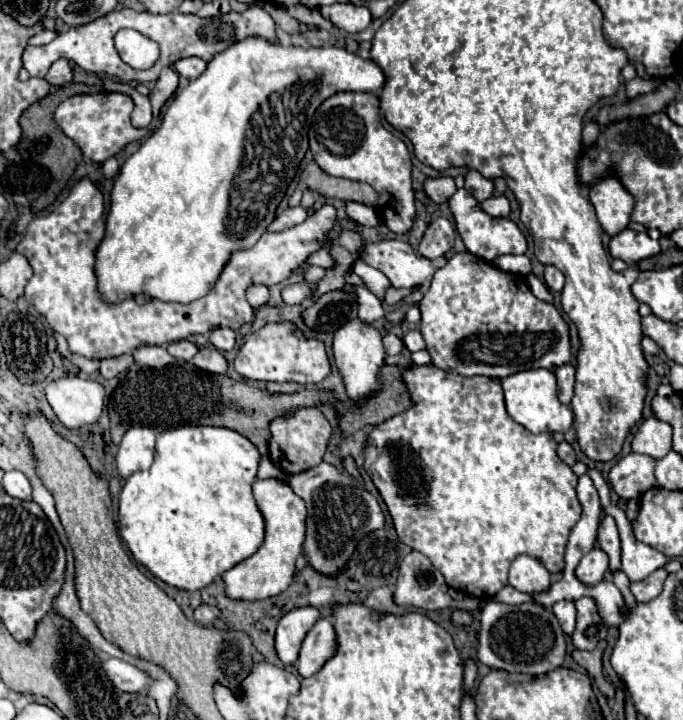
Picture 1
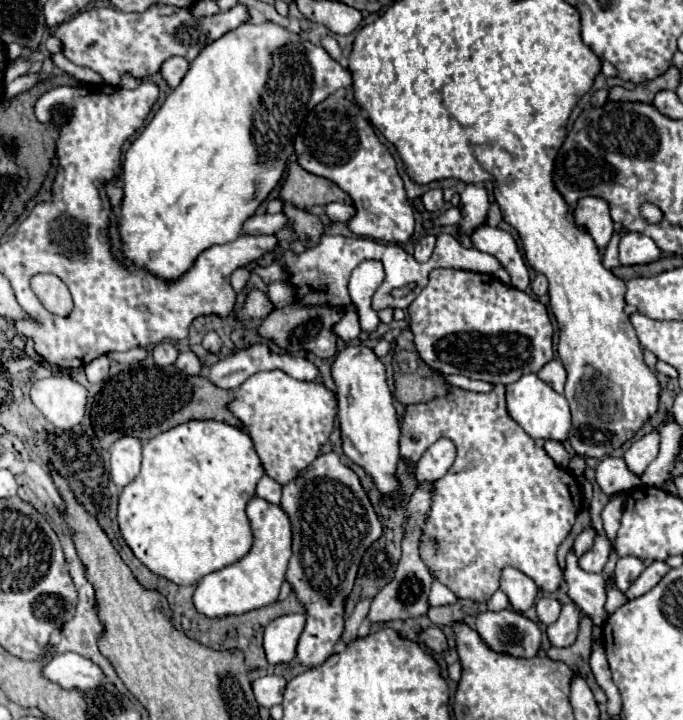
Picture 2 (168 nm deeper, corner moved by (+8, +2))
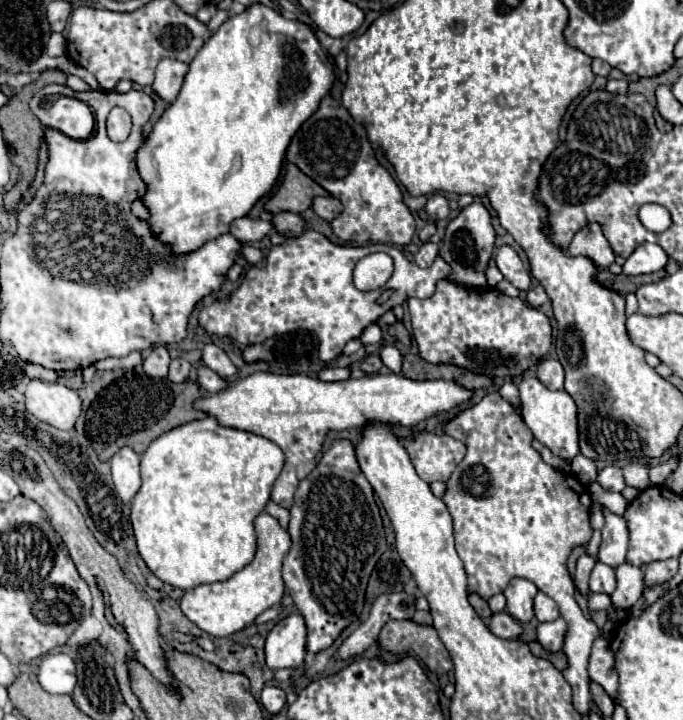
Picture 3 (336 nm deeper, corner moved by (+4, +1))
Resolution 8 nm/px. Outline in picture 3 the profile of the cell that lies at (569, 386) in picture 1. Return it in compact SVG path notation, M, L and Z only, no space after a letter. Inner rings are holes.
M542 359L542 363L536 369L536 377L548 389L564 389L564 369L556 359Z

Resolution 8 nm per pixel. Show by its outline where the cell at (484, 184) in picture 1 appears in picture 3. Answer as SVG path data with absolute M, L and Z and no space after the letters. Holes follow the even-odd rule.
M476 199L474 203L464 207L446 227L446 235L440 245L440 255L452 265L454 273L448 279L454 283L460 283L464 287L486 289L488 283L484 277L484 269L488 265L488 259L494 253L494 241L496 241L496 233L492 227L492 217L490 217L488 209L484 207L484 203L480 199Z

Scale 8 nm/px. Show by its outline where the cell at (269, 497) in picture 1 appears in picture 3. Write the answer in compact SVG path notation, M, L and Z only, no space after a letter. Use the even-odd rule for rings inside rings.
M262 511L254 519L254 529L258 537L258 551L252 563L248 563L244 569L236 571L230 579L218 581L218 583L208 583L208 585L198 585L194 589L188 589L182 597L182 611L184 615L194 621L202 631L214 635L214 637L224 637L230 633L240 631L244 625L250 625L262 611L268 607L280 603L284 595L284 581L282 581L282 559L292 547L292 539L288 529L284 529L278 519Z

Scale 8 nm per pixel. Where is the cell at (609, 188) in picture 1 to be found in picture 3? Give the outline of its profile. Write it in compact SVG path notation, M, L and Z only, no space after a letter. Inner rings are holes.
M596 221L588 223L584 229L580 229L574 235L574 239L568 247L568 253L590 257L596 263L596 267L608 267L610 263L614 263L612 247L608 245L608 239L604 237L602 225Z

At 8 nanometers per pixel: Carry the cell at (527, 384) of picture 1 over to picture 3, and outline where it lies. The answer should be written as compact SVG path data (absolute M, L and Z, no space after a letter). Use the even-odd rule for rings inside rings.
M524 377L518 385L520 403L522 403L522 417L532 431L534 439L546 445L554 455L564 457L570 461L578 449L578 423L576 423L576 405L566 391L550 391L544 387L536 377Z

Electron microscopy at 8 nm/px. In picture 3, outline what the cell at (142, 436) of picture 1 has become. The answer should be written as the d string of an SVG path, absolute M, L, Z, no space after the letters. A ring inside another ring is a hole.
M122 447L112 459L112 479L114 479L114 489L116 495L122 501L132 501L136 491L140 489L140 455L134 449Z

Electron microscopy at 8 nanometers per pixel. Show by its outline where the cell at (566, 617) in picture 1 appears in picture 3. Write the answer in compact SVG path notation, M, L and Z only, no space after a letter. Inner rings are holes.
M538 593L534 599L534 611L536 611L536 619L540 623L546 621L556 621L556 617L560 617L558 613L558 605L554 603L554 599L550 599L546 593Z

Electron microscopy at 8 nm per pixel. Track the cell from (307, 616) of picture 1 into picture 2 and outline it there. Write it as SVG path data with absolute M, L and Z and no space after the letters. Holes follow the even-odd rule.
M288 614L272 620L264 628L264 650L270 664L292 662L296 656L296 644L304 630L304 614Z

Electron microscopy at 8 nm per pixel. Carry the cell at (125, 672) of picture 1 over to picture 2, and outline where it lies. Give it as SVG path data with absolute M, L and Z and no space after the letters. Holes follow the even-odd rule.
M62 652L52 656L42 666L42 676L64 690L82 690L82 692L92 690L106 682L106 676L100 672L100 668L96 668L96 664L74 652Z

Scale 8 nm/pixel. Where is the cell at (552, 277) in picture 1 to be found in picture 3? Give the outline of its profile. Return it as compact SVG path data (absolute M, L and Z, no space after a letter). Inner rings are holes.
M538 285L538 287L534 287L534 289L528 291L528 305L540 307L540 305L546 303L546 301L548 301L548 295L546 295L546 291L544 291L542 285Z

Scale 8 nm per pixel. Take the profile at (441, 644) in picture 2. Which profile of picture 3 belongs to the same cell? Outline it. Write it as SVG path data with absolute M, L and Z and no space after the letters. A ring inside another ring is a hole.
M388 621L382 631L380 631L380 645L388 651L394 653L406 653L406 651L414 651L416 657L420 661L424 661L424 665L434 671L434 673L448 673L452 669L452 659L448 649L444 647L444 643L440 641L438 633L434 627L430 625L418 625L414 621Z

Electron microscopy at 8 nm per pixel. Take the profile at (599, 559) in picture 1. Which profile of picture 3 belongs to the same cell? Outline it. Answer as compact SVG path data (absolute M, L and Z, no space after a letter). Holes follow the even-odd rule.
M606 513L606 525L602 529L598 561L610 567L618 567L626 561L626 551L628 551L626 519L614 513Z

